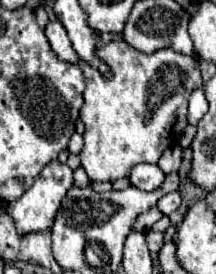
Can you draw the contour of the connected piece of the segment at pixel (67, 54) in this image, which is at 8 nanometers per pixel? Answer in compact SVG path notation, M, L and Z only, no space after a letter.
M57 19L49 21L47 27L45 27L45 35L47 35L53 51L59 55L59 59L69 61L69 63L79 63L79 57L73 51L71 43L69 43L69 37L67 37L67 31L65 31L61 21L57 21Z

